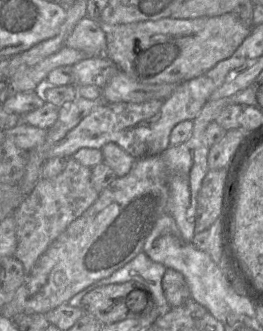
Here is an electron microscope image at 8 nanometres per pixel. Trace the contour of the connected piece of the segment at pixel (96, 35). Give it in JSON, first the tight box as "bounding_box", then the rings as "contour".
{"bounding_box":[66,19,106,58],"contour":[[[81,19],[66,40],[66,46],[85,52],[89,58],[104,56],[106,33],[99,20]]]}

